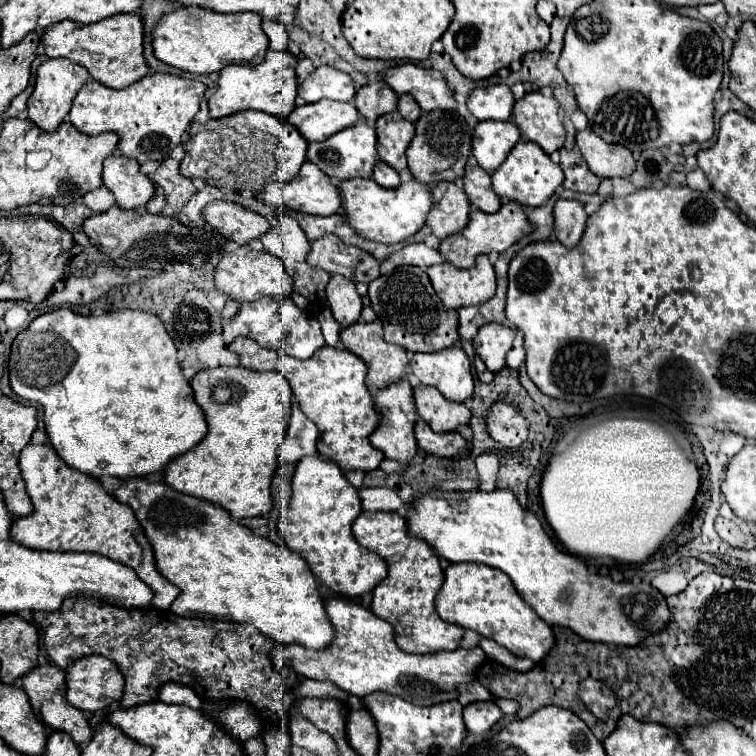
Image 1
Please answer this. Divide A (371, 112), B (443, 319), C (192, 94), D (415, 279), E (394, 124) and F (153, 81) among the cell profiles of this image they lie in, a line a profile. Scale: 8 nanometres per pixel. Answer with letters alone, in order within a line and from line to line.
A
B D
C F
E

